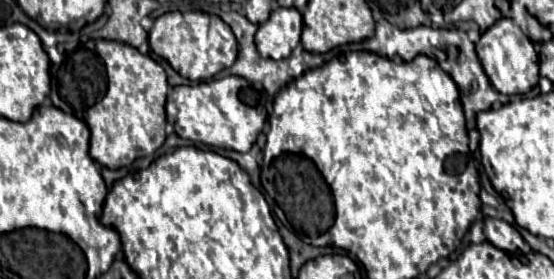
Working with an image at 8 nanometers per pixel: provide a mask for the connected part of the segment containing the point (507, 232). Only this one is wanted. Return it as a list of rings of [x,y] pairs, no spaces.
[[[485,218],[483,232],[485,232],[485,238],[487,238],[493,246],[497,246],[499,250],[515,252],[515,250],[521,250],[521,248],[525,246],[525,240],[523,240],[523,236],[517,232],[517,228],[511,226],[511,224],[507,224],[505,220]]]

